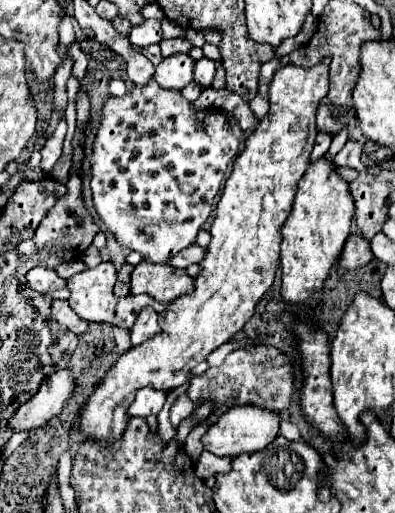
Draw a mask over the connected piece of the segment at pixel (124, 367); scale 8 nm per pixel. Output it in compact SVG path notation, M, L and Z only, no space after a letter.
M324 58L312 68L300 68L288 64L276 70L270 82L270 110L262 120L258 120L256 128L246 138L244 150L234 160L232 174L224 184L224 192L216 208L216 218L208 230L212 240L206 246L204 260L200 262L200 274L194 278L194 290L170 302L160 318L162 322L160 334L152 336L142 346L130 348L124 356L120 356L120 360L116 360L116 364L110 368L104 380L96 386L96 390L84 404L80 416L80 432L86 438L104 438L106 442L114 442L116 438L120 438L124 426L130 420L126 416L126 410L140 388L152 386L156 390L166 392L174 386L182 386L188 380L188 372L196 364L206 360L210 352L214 352L218 346L228 342L252 318L256 302L272 286L276 268L280 264L280 226L286 222L292 210L292 198L298 180L302 178L310 162L314 138L318 132L316 110L320 100L328 94L328 66L330 66L330 58Z

